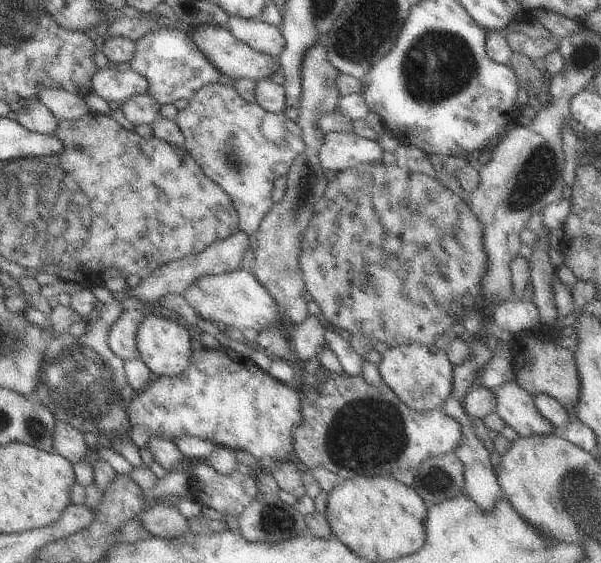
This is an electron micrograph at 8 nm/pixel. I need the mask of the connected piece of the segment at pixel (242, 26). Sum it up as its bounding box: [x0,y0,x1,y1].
[225,16,285,58]

